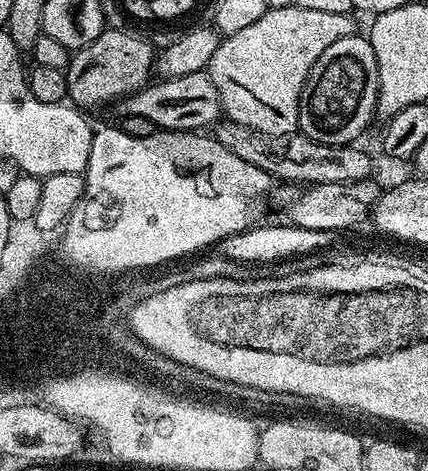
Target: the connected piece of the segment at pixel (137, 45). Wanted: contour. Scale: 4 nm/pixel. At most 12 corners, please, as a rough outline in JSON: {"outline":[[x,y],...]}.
{"outline":[[105,28],[65,70],[80,109],[115,102],[149,82],[156,51]]}

